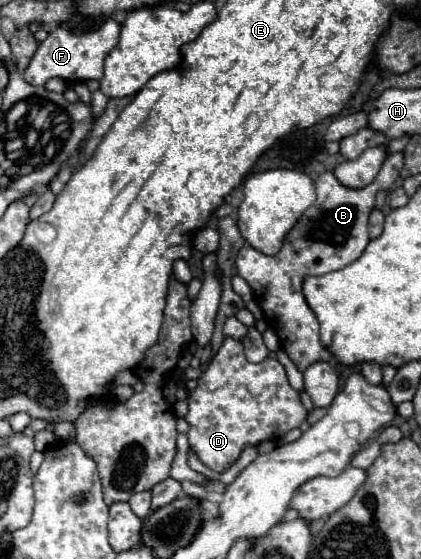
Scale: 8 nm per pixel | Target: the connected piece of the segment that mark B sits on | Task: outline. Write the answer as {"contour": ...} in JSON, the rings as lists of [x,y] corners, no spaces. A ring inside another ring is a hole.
{"contour":[[[391,154],[379,170],[377,178],[365,188],[347,188],[333,176],[333,172],[323,172],[315,182],[315,204],[303,212],[293,230],[285,236],[283,246],[275,256],[267,256],[249,244],[245,244],[237,254],[237,274],[253,288],[255,302],[261,306],[265,318],[269,322],[279,322],[269,326],[273,326],[275,334],[279,336],[281,348],[301,372],[313,362],[333,360],[333,354],[319,342],[319,332],[315,332],[317,320],[307,300],[303,298],[303,280],[307,276],[321,276],[333,270],[341,270],[363,254],[371,240],[367,222],[371,210],[375,208],[375,196],[377,192],[389,190],[393,186],[393,182],[399,178],[401,166],[403,154]]]}

